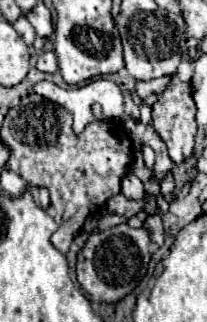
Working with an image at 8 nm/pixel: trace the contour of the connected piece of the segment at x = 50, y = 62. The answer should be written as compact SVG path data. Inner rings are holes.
M50 50L50 52L44 52L38 62L36 62L36 68L40 72L56 72L58 70L58 60L56 60L56 54Z

